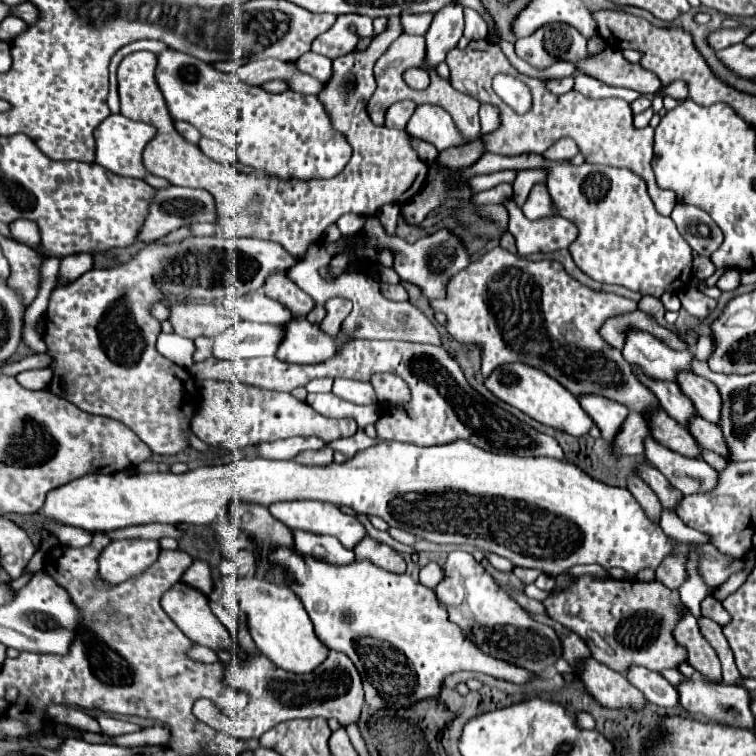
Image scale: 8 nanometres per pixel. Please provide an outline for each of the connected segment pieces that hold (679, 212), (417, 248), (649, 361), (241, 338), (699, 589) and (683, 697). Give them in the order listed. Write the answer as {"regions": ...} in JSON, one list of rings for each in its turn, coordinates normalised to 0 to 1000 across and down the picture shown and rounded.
{"regions":[[[[893,271],[888,290],[896,298],[898,308],[903,311],[903,316],[925,337],[938,340],[954,327],[956,308],[933,279],[914,271]]],[[[491,287],[491,290],[485,290],[485,298],[480,300],[480,311],[488,311],[491,316],[483,319],[483,327],[475,332],[475,340],[496,345],[496,335],[504,327],[520,329],[522,332],[522,358],[528,361],[530,372],[538,372],[538,374],[554,380],[557,388],[567,398],[589,396],[591,393],[591,377],[594,377],[597,366],[604,364],[607,358],[612,358],[623,348],[623,335],[618,332],[612,316],[604,313],[594,303],[578,303],[575,308],[570,308],[570,311],[565,311],[565,313],[560,313],[552,321],[544,324],[544,321],[528,316],[525,311],[522,313],[509,311],[509,306],[504,300],[504,292],[499,287]]],[[[853,438],[829,440],[824,472],[869,504],[896,504],[901,491],[914,491],[914,464],[890,464]]],[[[311,427],[300,440],[284,446],[282,472],[321,478],[332,472],[361,470],[374,448],[372,430],[348,430],[348,427]]],[[[914,731],[914,742],[911,742],[911,766],[898,776],[898,787],[903,800],[911,803],[911,808],[925,819],[929,816],[925,808],[925,798],[927,792],[933,792],[938,784],[938,776],[930,771],[930,766],[922,761],[922,737],[919,731]]],[[[917,896],[906,903],[901,903],[898,909],[898,930],[917,943],[919,948],[927,948],[933,954],[946,954],[954,959],[964,959],[964,962],[978,962],[978,964],[991,964],[999,967],[999,946],[993,940],[993,917],[983,909],[970,909],[970,906],[935,906],[930,903],[925,896]]]]}

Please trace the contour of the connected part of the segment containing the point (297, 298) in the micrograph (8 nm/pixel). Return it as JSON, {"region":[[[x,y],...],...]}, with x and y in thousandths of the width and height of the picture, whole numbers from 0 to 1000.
{"region":[[[380,358],[358,361],[348,377],[348,388],[377,403],[390,419],[406,419],[419,406],[419,401],[382,369]]]}

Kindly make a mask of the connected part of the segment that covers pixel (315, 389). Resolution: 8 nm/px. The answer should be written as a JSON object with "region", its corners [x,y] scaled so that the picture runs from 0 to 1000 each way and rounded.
{"region":[[[411,501],[406,509],[403,509],[403,515],[409,517],[409,520],[433,520],[433,517],[438,517],[438,509],[440,509],[440,501]]]}

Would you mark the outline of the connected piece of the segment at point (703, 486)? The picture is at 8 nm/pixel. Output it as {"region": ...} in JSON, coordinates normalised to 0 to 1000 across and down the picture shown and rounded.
{"region":[[[864,578],[853,583],[853,604],[885,634],[890,644],[903,649],[903,655],[938,652],[948,644],[951,626],[938,612],[933,612],[930,607],[903,604],[877,591]]]}

